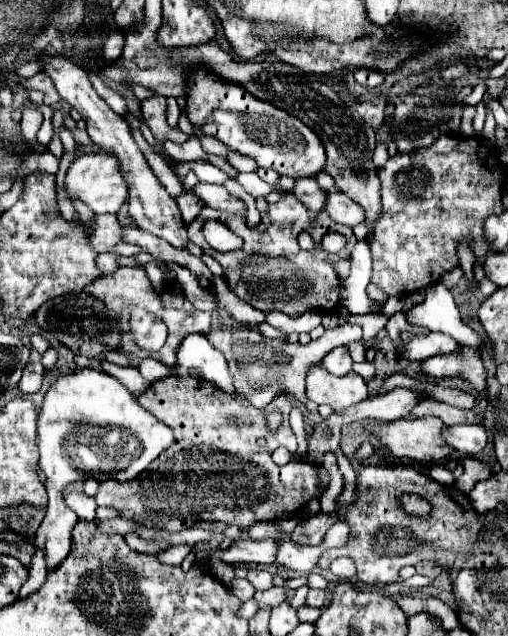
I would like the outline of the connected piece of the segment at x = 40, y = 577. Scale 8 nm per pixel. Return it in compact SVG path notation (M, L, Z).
M34 554L32 558L32 564L28 568L28 580L24 582L24 586L20 588L20 594L18 598L24 600L26 596L34 594L46 580L46 566L42 566L42 554Z

